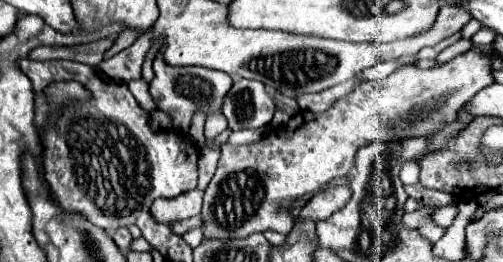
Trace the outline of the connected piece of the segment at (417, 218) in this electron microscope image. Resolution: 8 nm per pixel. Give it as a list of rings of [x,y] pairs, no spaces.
[[[420,207],[418,211],[414,213],[406,213],[404,215],[404,225],[410,227],[410,229],[416,229],[420,231],[420,235],[424,235],[426,239],[430,239],[432,243],[436,243],[442,235],[444,235],[444,227],[438,227],[434,221],[432,221],[432,213],[434,213],[434,207]]]

